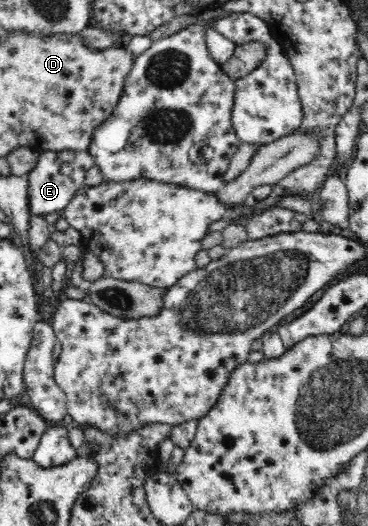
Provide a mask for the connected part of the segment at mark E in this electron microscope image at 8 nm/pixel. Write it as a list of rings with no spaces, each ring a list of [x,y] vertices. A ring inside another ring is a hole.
[[[63,150],[60,152],[44,151],[39,156],[37,167],[27,176],[29,181],[29,208],[32,215],[43,215],[53,212],[61,212],[67,208],[67,205],[79,195],[85,187],[85,176],[89,169],[94,167],[91,154],[85,151]],[[69,161],[73,165],[73,173],[65,177],[61,173],[61,165]]]

